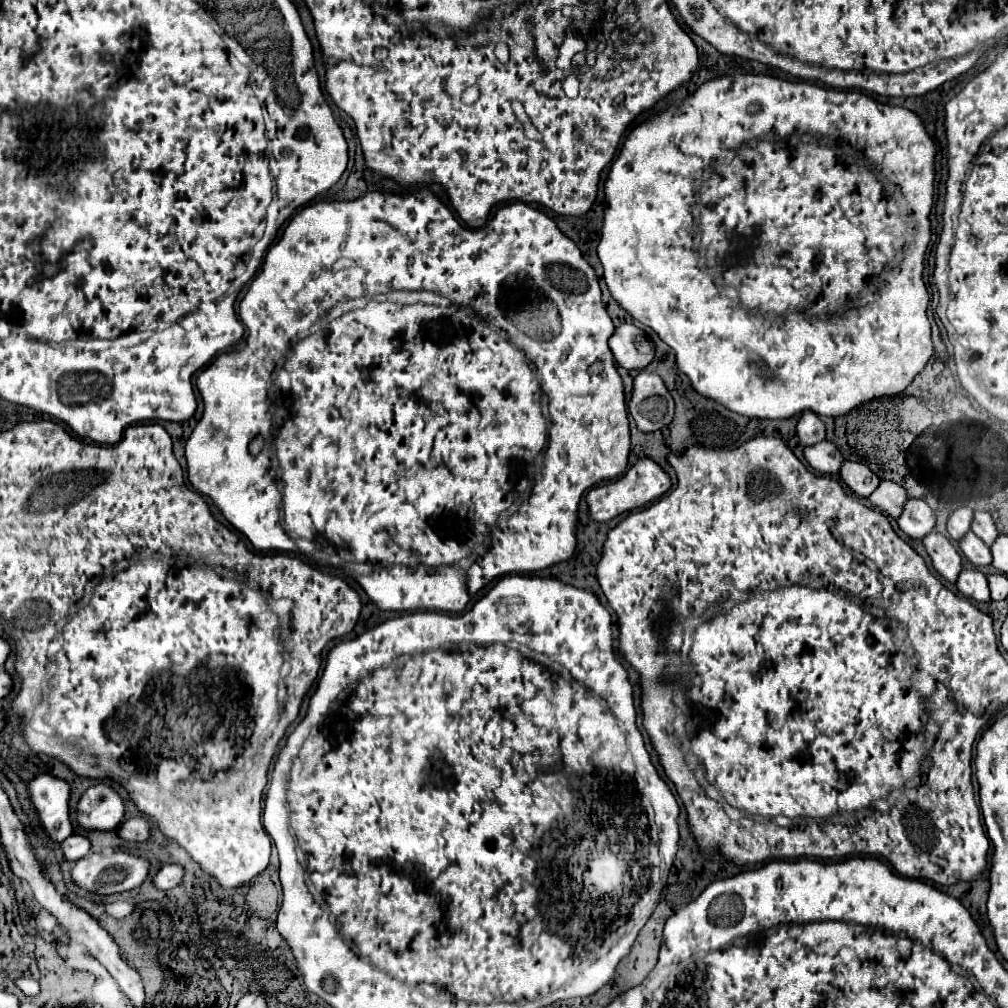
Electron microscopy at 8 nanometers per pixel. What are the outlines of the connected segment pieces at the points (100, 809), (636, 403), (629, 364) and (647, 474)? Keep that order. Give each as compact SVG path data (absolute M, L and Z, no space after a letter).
M98 782L78 802L78 822L84 830L116 830L126 814L124 798L110 782Z
M640 372L634 378L630 414L642 432L656 432L674 418L674 400L658 374Z
M622 324L610 338L610 348L616 362L626 370L642 370L654 360L654 346L634 324Z
M640 458L618 480L592 488L586 496L586 502L588 502L588 508L590 508L590 516L596 522L606 522L606 520L612 520L616 516L620 516L622 512L630 512L630 510L636 510L640 506L646 506L648 502L654 502L656 498L664 496L670 490L670 486L672 486L672 482L670 482L668 474L652 458Z

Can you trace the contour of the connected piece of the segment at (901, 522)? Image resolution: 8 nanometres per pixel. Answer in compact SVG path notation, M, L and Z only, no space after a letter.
M912 498L906 502L902 516L898 518L898 526L910 536L910 538L924 538L934 530L936 518L934 512L928 508L924 500Z

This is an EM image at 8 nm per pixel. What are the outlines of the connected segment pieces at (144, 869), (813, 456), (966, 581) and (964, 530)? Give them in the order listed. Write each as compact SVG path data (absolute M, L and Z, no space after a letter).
M114 850L110 856L104 856L104 854L98 854L98 852L90 852L88 856L80 858L80 862L74 864L72 868L72 880L90 890L90 892L96 892L96 894L114 894L114 892L126 892L126 890L132 890L132 888L138 888L146 876L150 874L150 860L148 858L142 858L142 856L136 856L136 854L130 854L126 850Z
M818 442L814 446L808 446L804 450L804 458L808 460L808 464L822 472L822 474L838 474L840 466L844 462L840 450L832 444L832 442Z
M976 568L964 570L956 582L958 590L962 596L972 598L976 602L990 602L990 590L988 590L988 580L986 574L982 574Z
M958 508L948 518L948 534L952 540L960 540L964 534L968 534L972 524L972 510L970 508Z

